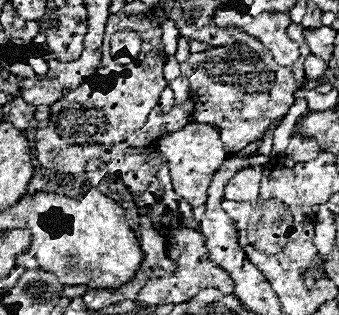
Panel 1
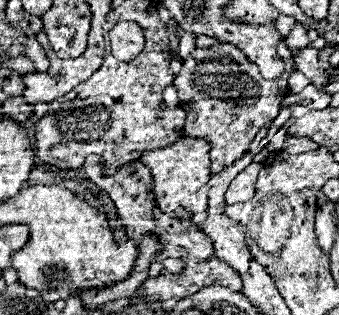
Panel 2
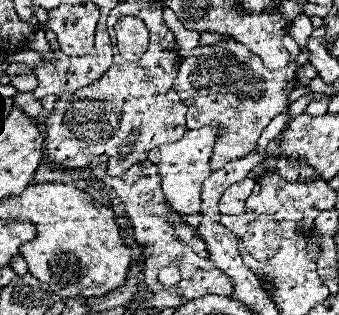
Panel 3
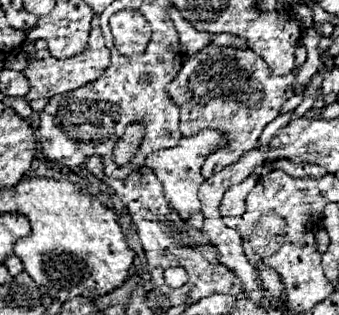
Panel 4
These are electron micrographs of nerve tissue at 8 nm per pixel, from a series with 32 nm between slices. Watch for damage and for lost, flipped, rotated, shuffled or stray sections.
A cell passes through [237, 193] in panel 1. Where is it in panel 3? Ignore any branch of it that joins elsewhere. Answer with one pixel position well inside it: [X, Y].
[233, 203]

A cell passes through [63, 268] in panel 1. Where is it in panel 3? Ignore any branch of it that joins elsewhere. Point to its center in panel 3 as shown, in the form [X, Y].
[79, 249]

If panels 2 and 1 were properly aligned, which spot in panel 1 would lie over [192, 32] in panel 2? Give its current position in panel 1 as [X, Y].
[189, 37]

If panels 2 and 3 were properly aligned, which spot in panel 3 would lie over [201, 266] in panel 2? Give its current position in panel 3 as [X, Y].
[192, 275]

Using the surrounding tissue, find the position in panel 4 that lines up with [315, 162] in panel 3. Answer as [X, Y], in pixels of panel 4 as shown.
[317, 156]

